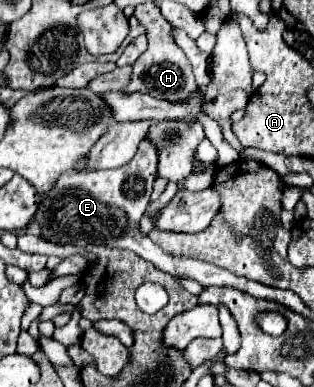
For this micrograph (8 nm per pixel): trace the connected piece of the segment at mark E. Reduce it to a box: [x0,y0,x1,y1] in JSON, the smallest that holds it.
[34,138,274,300]

